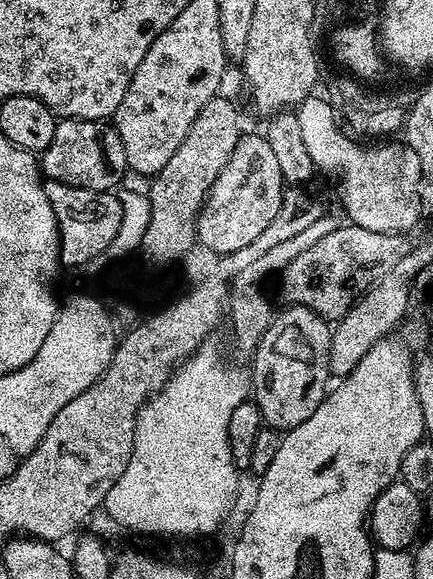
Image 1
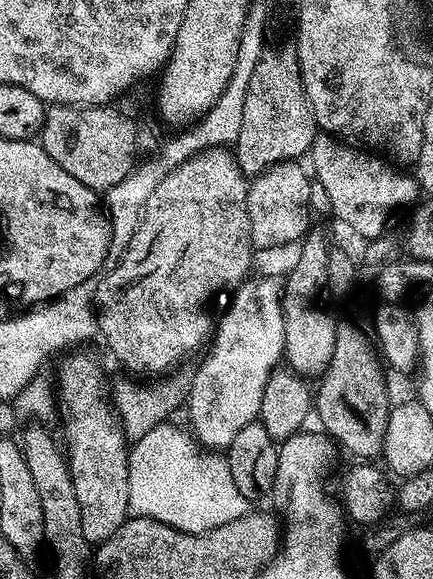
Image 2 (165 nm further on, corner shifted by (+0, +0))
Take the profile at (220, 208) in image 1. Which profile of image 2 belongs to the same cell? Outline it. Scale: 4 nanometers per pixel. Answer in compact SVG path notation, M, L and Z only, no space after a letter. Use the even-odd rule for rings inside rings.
M281 160L264 169L248 185L248 234L253 249L300 240L309 231L308 199L314 192L309 173L296 160Z

